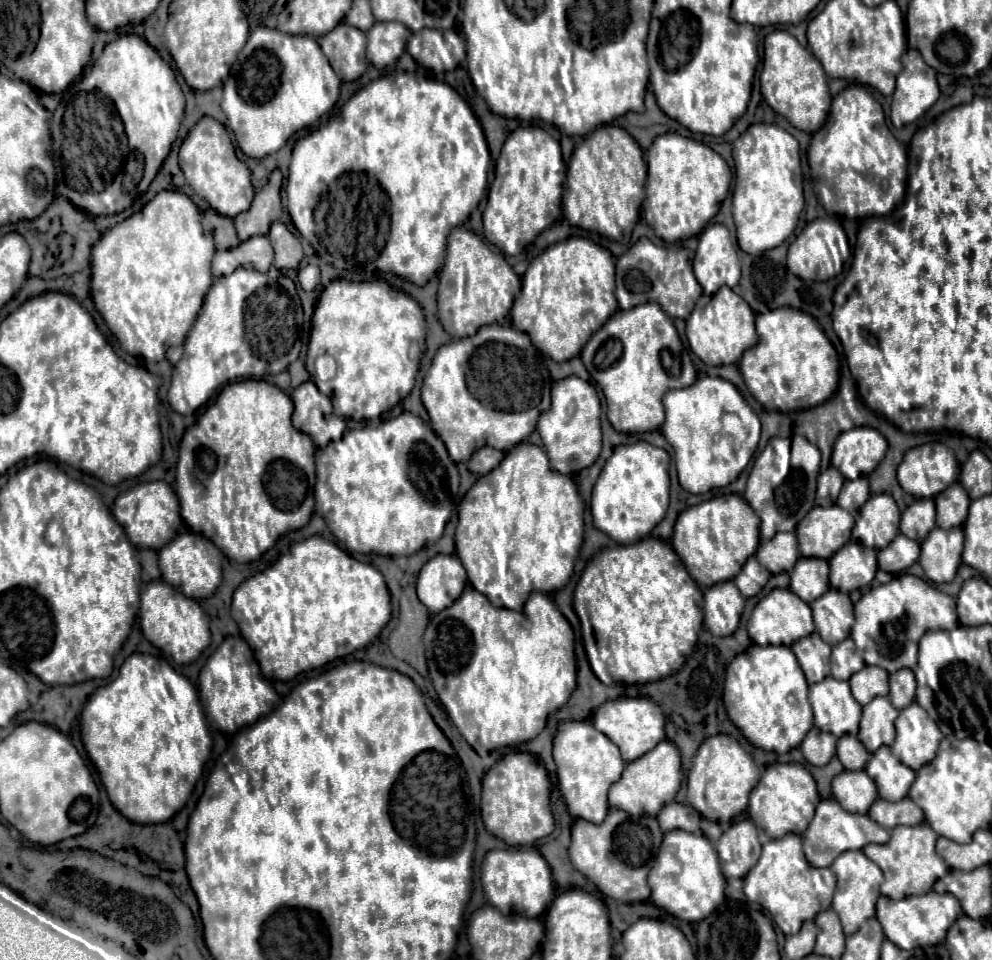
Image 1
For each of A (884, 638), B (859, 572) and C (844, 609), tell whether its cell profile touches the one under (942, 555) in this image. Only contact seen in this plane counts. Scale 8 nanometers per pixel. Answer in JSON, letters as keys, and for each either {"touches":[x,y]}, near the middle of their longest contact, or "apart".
{"A":{"touches":[930,581]},"B":"apart","C":"apart"}

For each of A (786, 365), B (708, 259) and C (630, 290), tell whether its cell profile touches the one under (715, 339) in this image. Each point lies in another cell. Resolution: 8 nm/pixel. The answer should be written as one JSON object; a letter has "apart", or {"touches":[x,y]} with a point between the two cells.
{"A":{"touches":[756,342]},"B":{"touches":[717,289]},"C":{"touches":[694,307]}}

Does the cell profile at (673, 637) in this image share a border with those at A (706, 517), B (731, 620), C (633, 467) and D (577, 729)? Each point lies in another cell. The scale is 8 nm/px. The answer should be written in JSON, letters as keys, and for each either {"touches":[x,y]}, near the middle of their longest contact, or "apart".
{"A":{"touches":[684,566]},"B":{"touches":[703,608]},"C":{"touches":[631,543]},"D":"apart"}

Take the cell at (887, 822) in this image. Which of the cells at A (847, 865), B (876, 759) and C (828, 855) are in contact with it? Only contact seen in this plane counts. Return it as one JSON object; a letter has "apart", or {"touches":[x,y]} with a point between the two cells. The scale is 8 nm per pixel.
{"A":"apart","B":{"touches":[892,800]},"C":{"touches":[876,822]}}

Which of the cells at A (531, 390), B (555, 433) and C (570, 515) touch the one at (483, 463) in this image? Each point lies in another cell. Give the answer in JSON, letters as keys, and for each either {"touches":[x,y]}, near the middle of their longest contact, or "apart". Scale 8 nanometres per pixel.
{"A":{"touches":[483,447]},"B":"apart","C":{"touches":[495,467]}}

